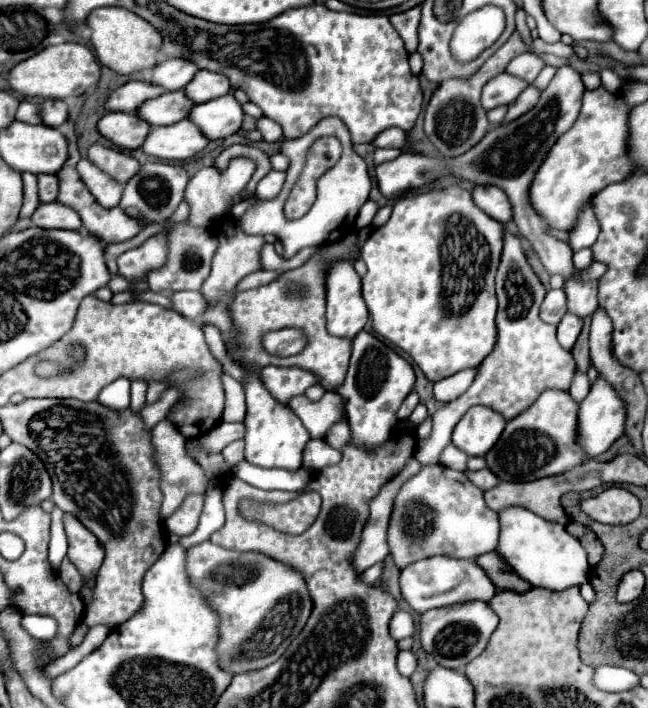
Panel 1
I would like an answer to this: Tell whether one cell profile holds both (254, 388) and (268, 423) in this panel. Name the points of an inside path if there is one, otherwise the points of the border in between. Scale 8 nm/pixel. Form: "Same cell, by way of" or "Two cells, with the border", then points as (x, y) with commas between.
Same cell, by way of (254, 400), (268, 420)

